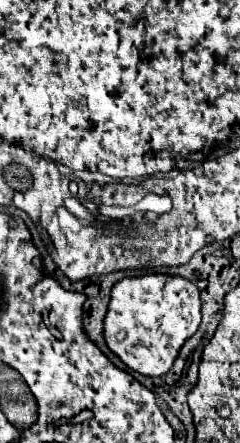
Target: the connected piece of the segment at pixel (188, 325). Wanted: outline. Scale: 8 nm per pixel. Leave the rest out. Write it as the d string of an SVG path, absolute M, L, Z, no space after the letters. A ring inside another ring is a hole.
M148 274L142 278L124 278L112 288L110 310L104 320L104 338L108 348L132 370L144 376L162 376L172 368L182 344L194 336L200 326L200 290L168 274Z

